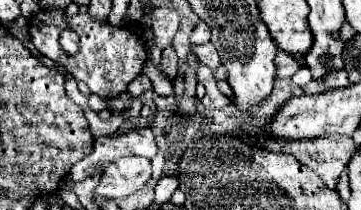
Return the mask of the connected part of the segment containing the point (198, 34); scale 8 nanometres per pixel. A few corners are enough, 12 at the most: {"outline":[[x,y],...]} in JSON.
{"outline":[[198,21],[190,35],[194,45],[210,41],[210,27]]}

